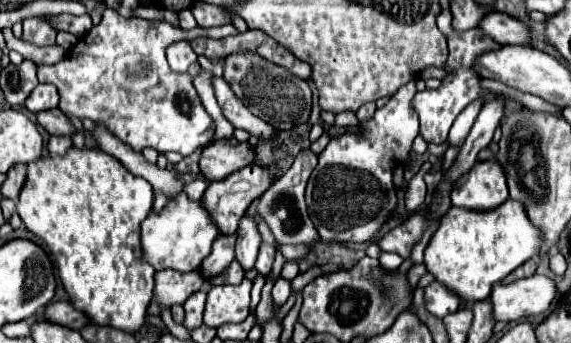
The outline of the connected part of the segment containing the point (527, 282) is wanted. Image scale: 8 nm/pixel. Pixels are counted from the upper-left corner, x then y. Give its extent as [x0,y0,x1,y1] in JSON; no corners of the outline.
[491,275,555,321]

